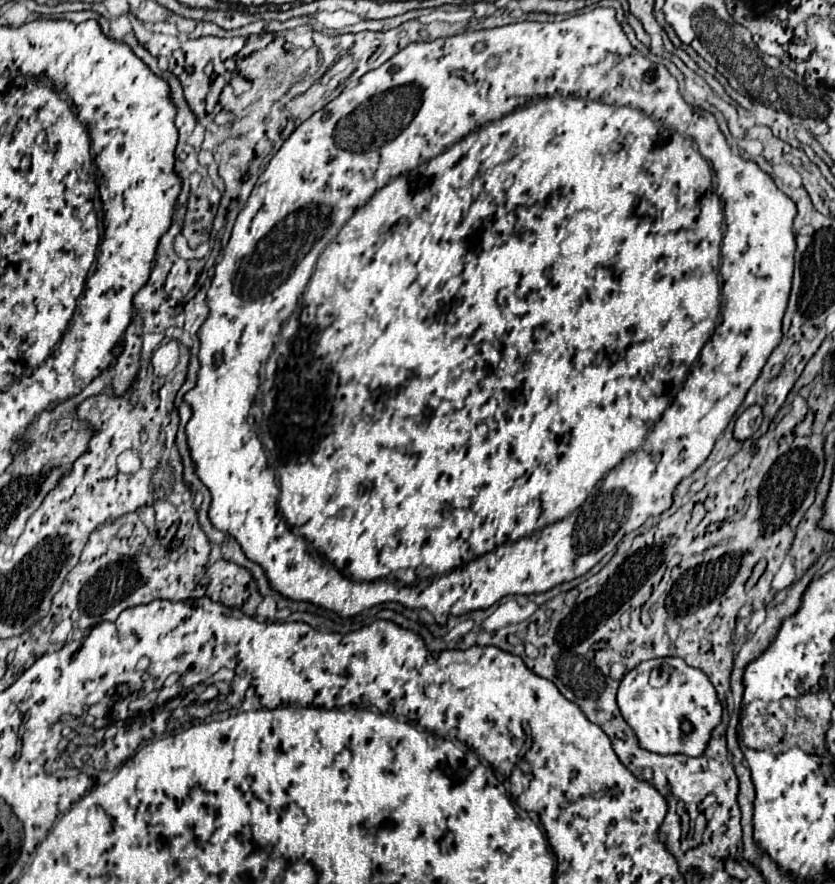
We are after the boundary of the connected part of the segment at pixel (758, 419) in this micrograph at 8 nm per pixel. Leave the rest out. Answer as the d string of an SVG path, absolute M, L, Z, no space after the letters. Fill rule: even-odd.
M750 406L748 410L744 410L734 426L734 438L736 440L748 440L762 424L762 408L760 406Z

